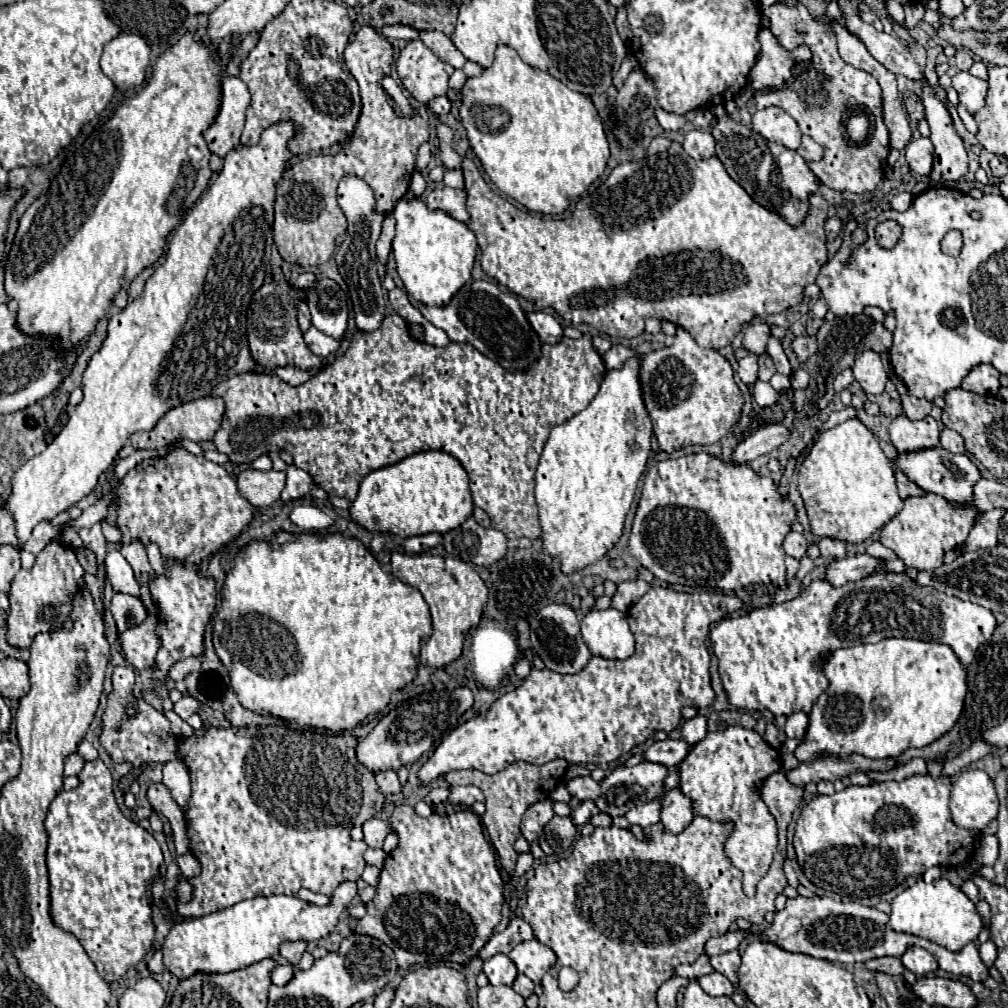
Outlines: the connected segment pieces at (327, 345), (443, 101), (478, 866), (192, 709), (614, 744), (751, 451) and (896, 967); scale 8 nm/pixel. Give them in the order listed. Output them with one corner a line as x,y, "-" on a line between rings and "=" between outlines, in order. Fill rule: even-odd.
314,326
304,334
304,340
306,340
308,348
310,348
316,356
320,356
320,358
328,358
330,354
334,354
334,352
340,348
340,342
338,342
338,340
322,334
322,332
316,330
=
438,96
436,100
430,100
428,104
430,104
430,110
434,114
448,114
450,112
450,102
446,96
=
402,804
394,808
390,824
400,842
396,850
388,854
376,886
376,896
366,904
366,916
358,920
354,932
372,936
390,946
398,966
404,970
412,964
440,960
468,964
492,936
502,918
500,910
504,904
504,882
496,864
496,854
484,838
480,818
470,810
460,810
452,816
432,814
430,818
422,818
412,806
=
184,696
180,702
174,704
174,712
180,716
180,718
190,718
192,714
200,714
202,710
202,704
198,700
194,700
192,696
=
652,586
636,604
632,604
628,608
628,624
630,624
630,630
632,634
636,636
636,652
626,658
626,660
606,660
606,658
598,658
598,656
592,656
588,666
578,672
578,674
558,674
558,672
552,672
548,668
544,670
538,670
538,668
532,668
530,676
526,680
522,680
522,684
518,688
514,688
512,692
506,692
502,694
486,714
478,714
474,718
470,718
468,722
464,722
462,726
458,726
454,732
450,732
442,742
440,746
434,750
434,754
428,758
428,762
418,770
418,776
422,782
430,782
450,770
466,770
466,768
476,768
484,774
496,774
500,770
504,770
506,766
510,766
512,762
516,760
524,760
524,762
530,762
530,764
546,764
550,760
556,760
556,758
564,758
568,760
570,764
608,764
612,760
618,760
624,752
630,752
634,746
646,742
652,732
656,730
664,730
664,732
672,732
678,724
680,724
680,710
684,706
694,706
694,708
706,708
706,706
712,706
716,694
712,690
712,684
710,684
710,654
708,654
708,648
706,648
706,638
708,638
708,632
710,632
710,626
720,622
722,618
726,618
728,614
736,612
736,610
752,610
750,604
744,604
740,598
734,593
717,592
702,590
701,592
694,592
688,594
688,592
676,592
668,586
=
770,424
766,428
760,428
758,432
754,432
752,436
748,436
736,450
732,456
732,464
744,464
750,462
762,454
768,454
770,450
778,448
782,442
786,442
790,438
792,430
784,424
=
884,956
884,958
876,958
876,960
868,960
864,964
870,972
884,972
884,974
902,974
904,972
904,966
898,958
890,958
890,956

